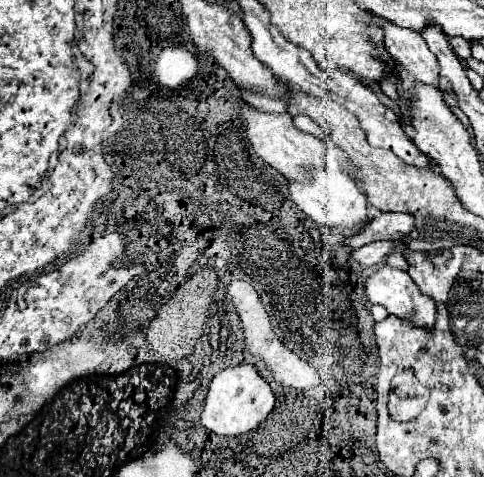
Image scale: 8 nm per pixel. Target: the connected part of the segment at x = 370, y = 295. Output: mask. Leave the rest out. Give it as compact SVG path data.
M382 265L378 271L374 271L374 273L366 279L366 283L364 283L364 293L366 293L366 299L372 301L372 305L382 305L382 307L386 307L390 315L402 317L402 319L410 321L414 327L426 327L426 329L432 329L432 327L434 327L434 321L436 321L437 317L435 302L430 297L422 295L422 293L418 291L418 287L414 285L412 277L410 277L406 271L400 271L400 269Z

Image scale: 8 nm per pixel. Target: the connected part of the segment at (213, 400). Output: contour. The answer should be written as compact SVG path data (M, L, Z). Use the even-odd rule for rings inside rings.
M236 365L220 371L212 379L208 395L204 399L200 423L204 425L206 431L216 433L220 437L236 437L256 429L272 409L274 409L274 393L270 385L256 373L254 365Z

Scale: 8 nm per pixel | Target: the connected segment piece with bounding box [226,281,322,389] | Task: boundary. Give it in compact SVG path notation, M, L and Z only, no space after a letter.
M232 281L228 283L226 287L226 293L230 295L230 301L232 301L232 307L234 311L238 313L240 317L240 323L242 323L242 331L244 331L244 343L246 343L246 351L254 357L260 357L266 365L266 369L274 375L274 379L284 385L284 387L292 387L292 389L310 389L314 385L318 385L322 379L320 379L320 373L310 367L304 359L300 359L298 355L294 355L292 351L288 351L280 341L278 337L274 335L272 331L272 325L270 325L270 319L268 319L268 313L264 309L264 305L260 303L260 297L258 293L254 291L254 287L250 283L244 283L244 281Z

